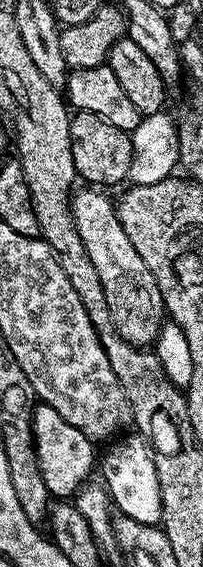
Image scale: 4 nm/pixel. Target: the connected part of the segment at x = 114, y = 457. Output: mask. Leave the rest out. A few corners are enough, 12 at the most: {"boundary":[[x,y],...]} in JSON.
{"boundary":[[144,437],[102,450],[114,508],[137,523],[163,515],[155,457]]}

